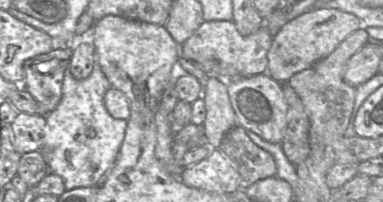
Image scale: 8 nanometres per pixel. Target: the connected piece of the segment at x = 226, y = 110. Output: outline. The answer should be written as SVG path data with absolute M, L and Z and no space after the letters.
M209 77L199 98L203 98L206 108L204 134L211 149L219 148L224 136L238 125L228 94L228 83L216 77Z

